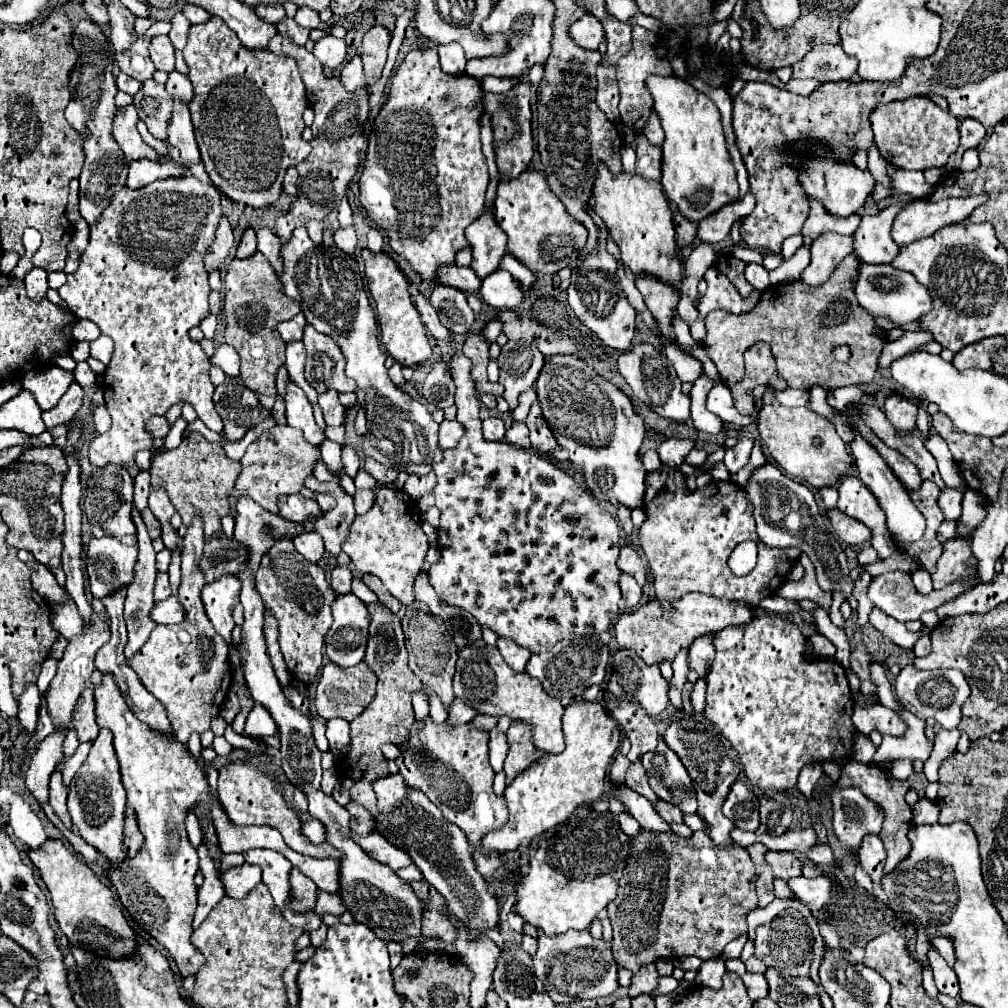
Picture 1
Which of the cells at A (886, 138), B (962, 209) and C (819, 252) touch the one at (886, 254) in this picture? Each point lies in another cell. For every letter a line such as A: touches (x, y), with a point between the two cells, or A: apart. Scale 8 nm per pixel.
A: apart
B: touches (892, 223)
C: touches (852, 243)

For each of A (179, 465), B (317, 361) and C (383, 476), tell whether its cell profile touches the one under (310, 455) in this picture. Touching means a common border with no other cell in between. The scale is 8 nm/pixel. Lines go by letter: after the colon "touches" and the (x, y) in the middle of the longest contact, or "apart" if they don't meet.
A: touches (233, 486)
B: apart
C: apart

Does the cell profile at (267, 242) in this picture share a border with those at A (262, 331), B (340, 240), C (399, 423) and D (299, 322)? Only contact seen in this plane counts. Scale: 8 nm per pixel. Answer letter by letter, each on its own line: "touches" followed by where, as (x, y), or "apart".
A: touches (268, 261)
B: apart
C: touches (280, 258)
D: apart

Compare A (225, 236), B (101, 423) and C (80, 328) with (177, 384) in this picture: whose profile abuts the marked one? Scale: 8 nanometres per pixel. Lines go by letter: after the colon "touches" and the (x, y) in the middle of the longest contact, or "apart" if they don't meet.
A: touches (209, 245)
B: touches (110, 419)
C: touches (91, 321)

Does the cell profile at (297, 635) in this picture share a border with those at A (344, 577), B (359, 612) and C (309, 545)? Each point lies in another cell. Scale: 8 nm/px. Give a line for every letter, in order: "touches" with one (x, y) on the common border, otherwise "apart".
A: touches (332, 589)
B: touches (330, 625)
C: touches (300, 553)

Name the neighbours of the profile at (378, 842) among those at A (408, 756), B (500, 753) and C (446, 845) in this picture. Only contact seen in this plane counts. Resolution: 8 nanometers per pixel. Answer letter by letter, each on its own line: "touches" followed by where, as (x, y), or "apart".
A: apart
B: apart
C: touches (394, 845)

